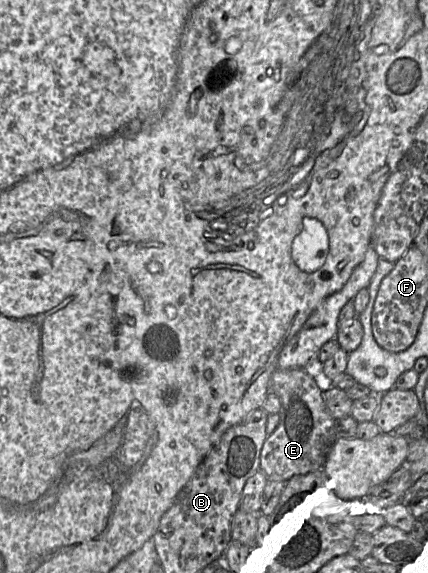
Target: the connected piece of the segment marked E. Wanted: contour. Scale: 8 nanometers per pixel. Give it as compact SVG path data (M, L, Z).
M277 368L269 381L269 393L280 399L280 423L263 445L261 471L269 482L287 482L295 476L325 476L330 452L338 440L338 421L327 410L324 392L304 369Z

